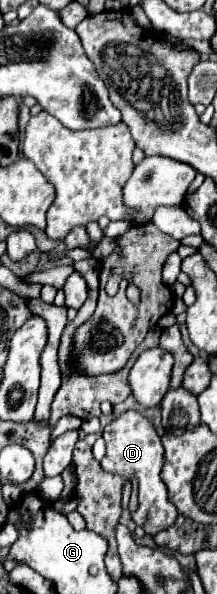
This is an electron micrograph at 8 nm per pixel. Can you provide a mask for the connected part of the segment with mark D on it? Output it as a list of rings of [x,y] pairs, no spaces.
[[[126,411],[104,427],[102,437],[108,447],[106,457],[100,463],[102,469],[108,473],[118,473],[126,479],[134,479],[134,477],[138,479],[138,503],[140,505],[138,505],[138,511],[132,513],[134,523],[152,537],[160,533],[162,529],[168,529],[170,525],[174,525],[178,511],[170,503],[166,485],[160,479],[160,469],[164,465],[164,447],[160,443],[160,437],[156,435],[154,425],[146,417],[142,417],[138,411]]]

